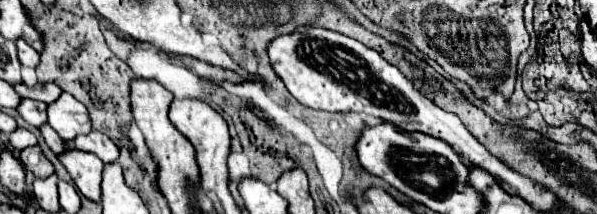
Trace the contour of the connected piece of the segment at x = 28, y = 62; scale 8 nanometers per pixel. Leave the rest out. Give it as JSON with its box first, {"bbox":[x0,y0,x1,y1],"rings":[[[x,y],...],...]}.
{"bbox":[16,37,40,67],"rings":[[[22,37],[16,39],[16,47],[18,47],[18,59],[22,65],[26,67],[36,67],[40,61],[40,53],[36,49],[32,49]]]}

